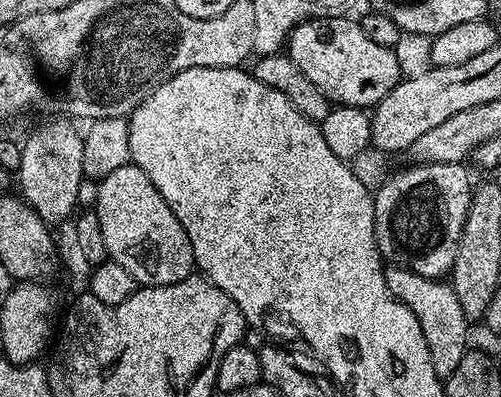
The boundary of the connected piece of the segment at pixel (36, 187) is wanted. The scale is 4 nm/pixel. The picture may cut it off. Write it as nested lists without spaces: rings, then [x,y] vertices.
[[[69,118],[50,119],[42,123],[22,143],[22,156],[16,172],[16,179],[22,182],[21,198],[26,200],[31,209],[48,225],[55,225],[61,219],[69,220],[78,207],[78,190],[84,178],[84,145],[83,132],[73,127],[75,124]]]

